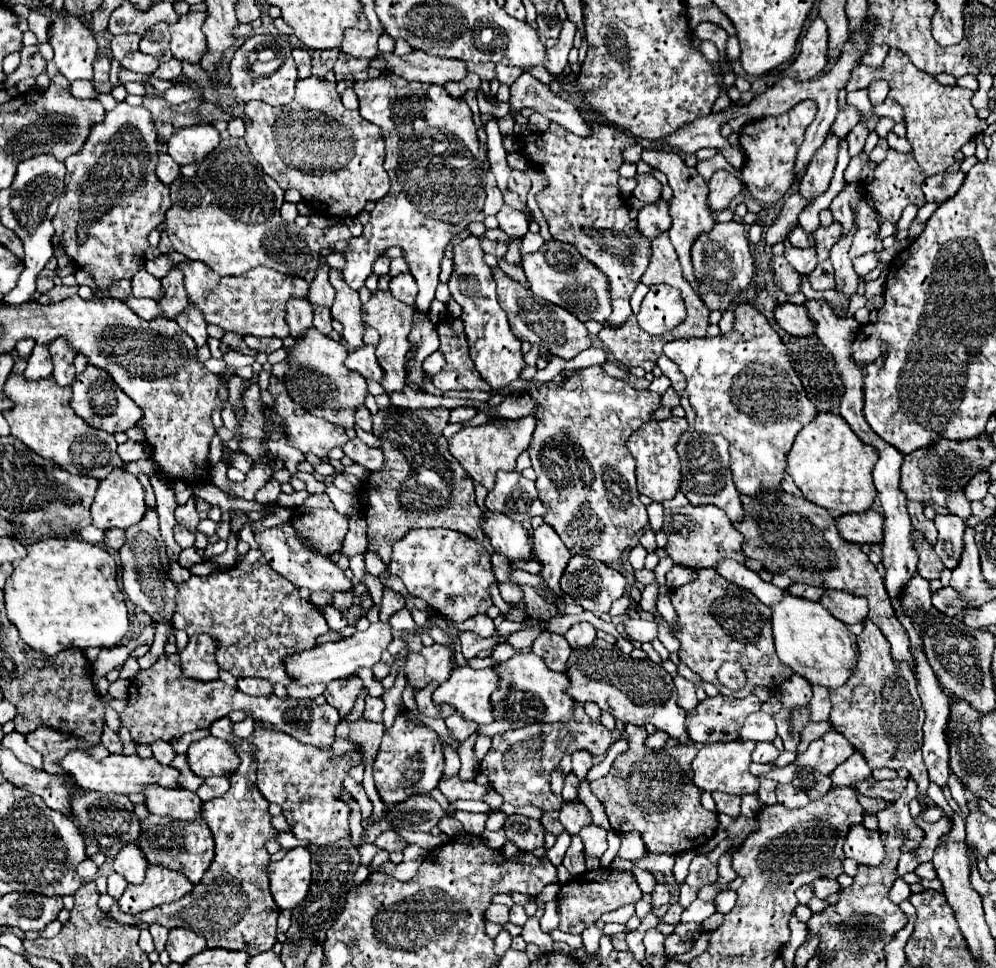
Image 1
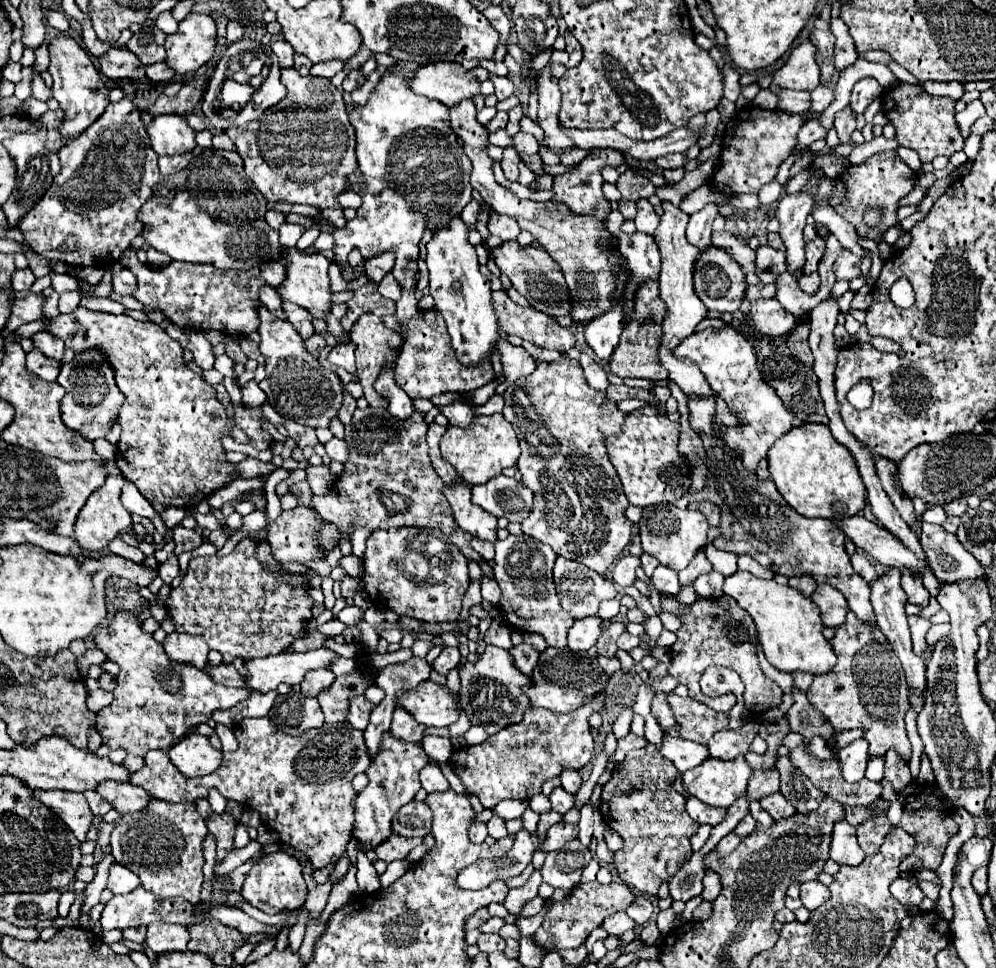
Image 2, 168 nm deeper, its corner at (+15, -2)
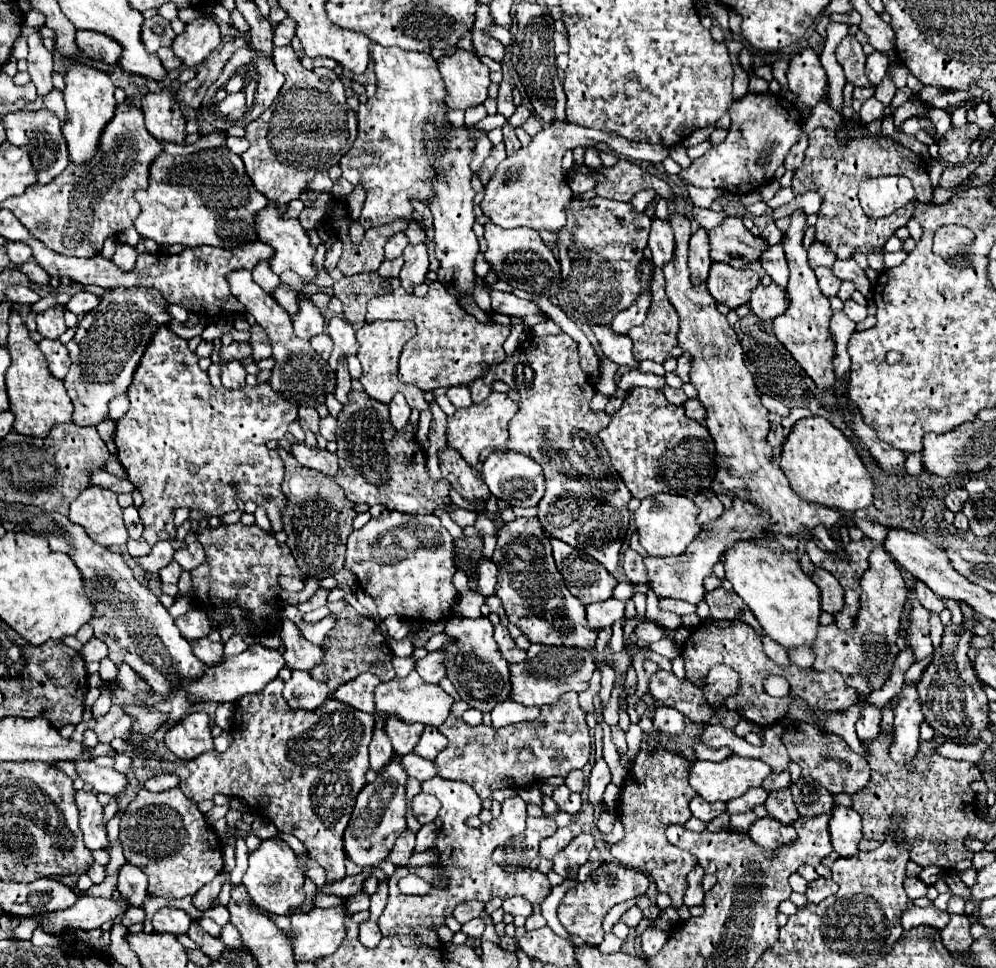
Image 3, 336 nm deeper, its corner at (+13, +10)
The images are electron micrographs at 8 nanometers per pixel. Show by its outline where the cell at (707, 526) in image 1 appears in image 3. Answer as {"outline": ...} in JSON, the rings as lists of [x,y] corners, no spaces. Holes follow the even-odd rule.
{"outline":[[[655,494],[641,502],[639,510],[635,512],[635,524],[639,530],[639,542],[647,550],[649,556],[679,556],[685,552],[689,542],[699,534],[697,520],[697,506],[693,500],[675,494]]]}

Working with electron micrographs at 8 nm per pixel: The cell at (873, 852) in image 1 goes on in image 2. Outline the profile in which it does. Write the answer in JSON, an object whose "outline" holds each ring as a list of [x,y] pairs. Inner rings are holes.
{"outline":[[[845,820],[837,822],[831,834],[831,860],[839,864],[849,864],[857,866],[863,862],[865,852],[861,850],[857,838],[855,838],[855,828],[849,826]]]}

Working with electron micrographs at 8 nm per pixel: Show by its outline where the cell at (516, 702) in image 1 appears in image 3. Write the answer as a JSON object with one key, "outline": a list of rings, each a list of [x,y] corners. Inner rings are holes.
{"outline":[[[481,616],[475,620],[467,618],[449,618],[443,634],[453,638],[453,642],[443,646],[445,652],[445,670],[447,678],[457,688],[461,700],[469,702],[473,708],[481,712],[491,712],[497,702],[503,702],[511,694],[509,682],[509,664],[497,650],[497,642],[493,640],[493,624],[489,618]]]}

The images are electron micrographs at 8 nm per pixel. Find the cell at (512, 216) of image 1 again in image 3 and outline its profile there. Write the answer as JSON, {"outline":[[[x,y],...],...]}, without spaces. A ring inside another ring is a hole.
{"outline":[[[573,124],[545,126],[537,136],[531,138],[529,146],[523,146],[519,152],[499,162],[499,166],[495,168],[495,172],[491,174],[485,186],[485,198],[481,202],[483,214],[503,228],[529,226],[529,228],[547,230],[553,234],[563,230],[567,222],[565,206],[571,200],[571,188],[567,184],[567,176],[563,174],[561,158],[567,152],[567,146],[571,148],[591,146],[593,134],[601,134],[601,142],[615,148],[613,136],[593,130],[593,128],[583,128],[583,126],[573,126]],[[549,174],[553,174],[559,180],[541,180],[541,176],[549,176]]]}

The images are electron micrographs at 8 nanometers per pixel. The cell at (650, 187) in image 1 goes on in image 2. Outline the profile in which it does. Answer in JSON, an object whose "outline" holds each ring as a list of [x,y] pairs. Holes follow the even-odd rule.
{"outline":[[[639,198],[637,200],[637,216],[635,216],[637,230],[653,236],[655,234],[655,228],[657,228],[657,222],[659,222],[659,216],[655,214],[651,202],[645,200],[645,198]]]}

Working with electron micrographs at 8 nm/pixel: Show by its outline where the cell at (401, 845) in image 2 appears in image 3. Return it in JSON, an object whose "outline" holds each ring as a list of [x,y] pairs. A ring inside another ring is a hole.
{"outline":[[[405,830],[405,834],[399,836],[399,840],[395,842],[395,848],[391,850],[389,860],[395,866],[409,866],[409,858],[413,854],[413,848],[415,848],[415,834]]]}

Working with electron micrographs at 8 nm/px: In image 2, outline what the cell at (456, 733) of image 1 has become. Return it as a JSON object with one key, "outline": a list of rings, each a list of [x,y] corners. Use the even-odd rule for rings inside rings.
{"outline":[[[431,736],[431,738],[423,738],[423,750],[427,752],[427,756],[431,756],[439,764],[443,764],[451,758],[453,744],[451,744],[449,736]]]}

